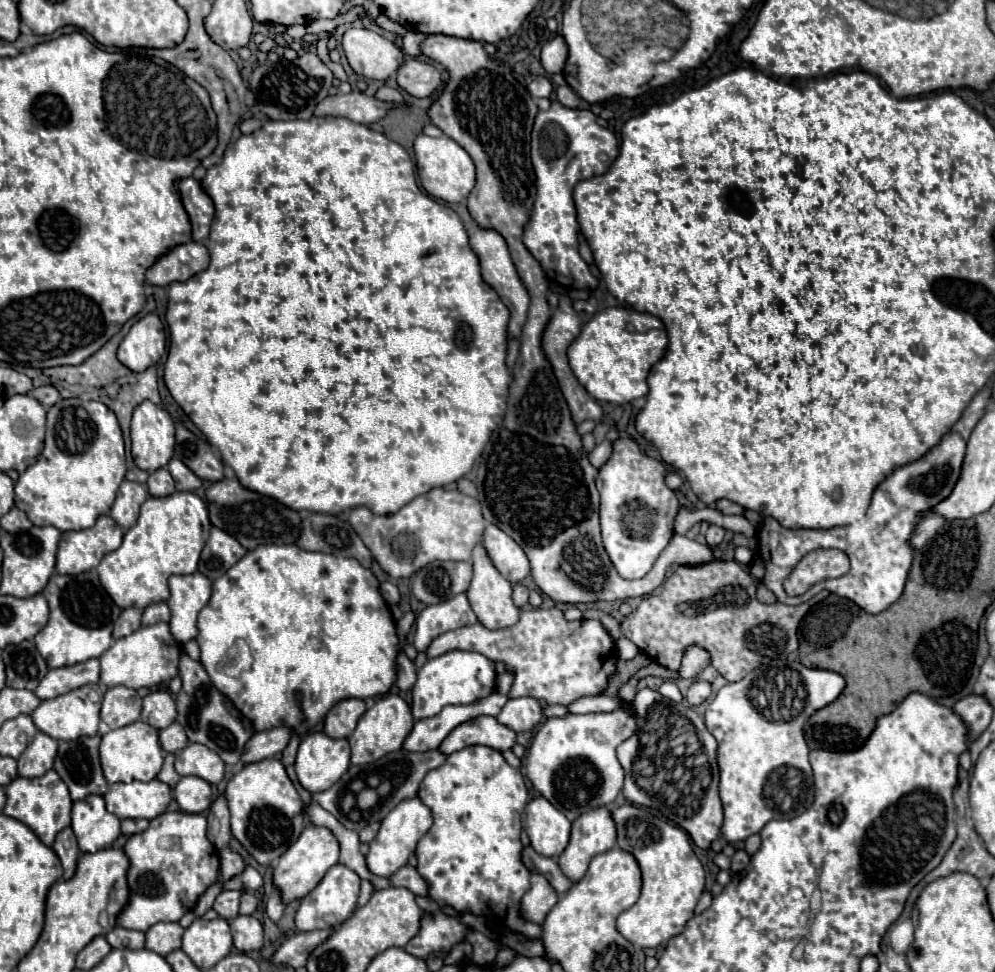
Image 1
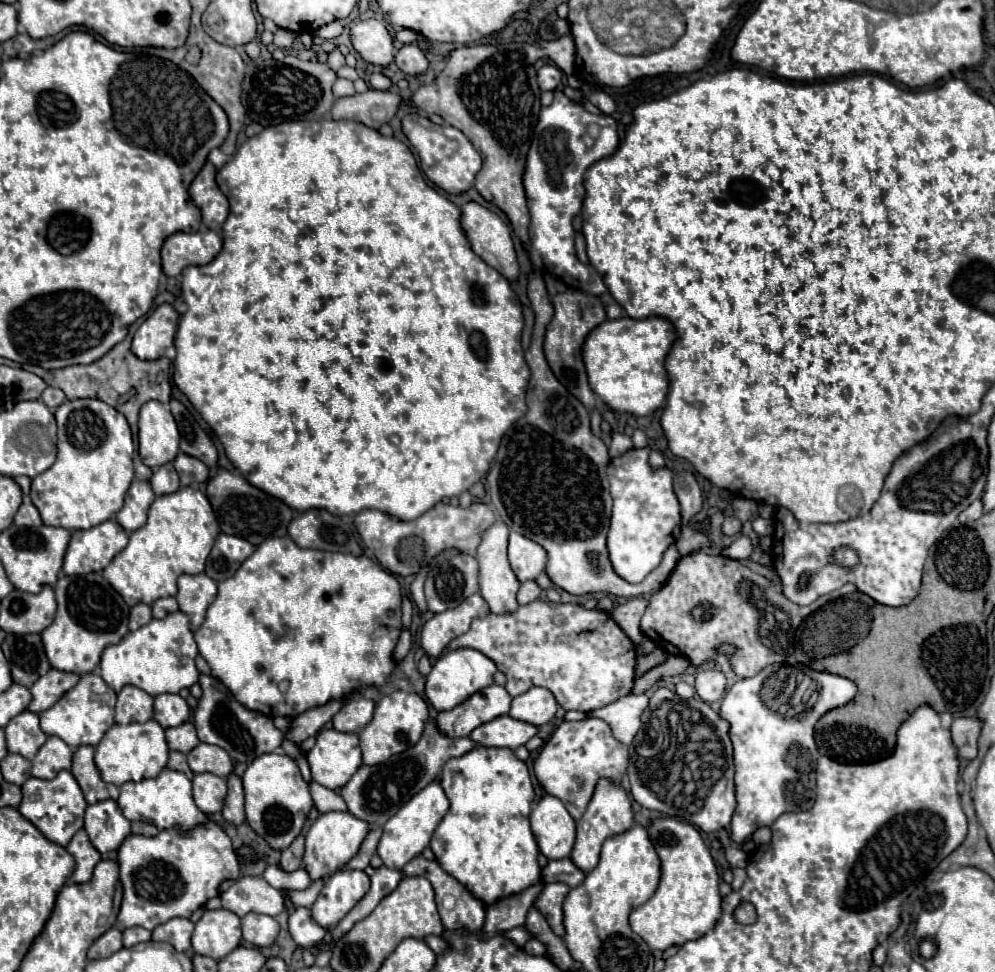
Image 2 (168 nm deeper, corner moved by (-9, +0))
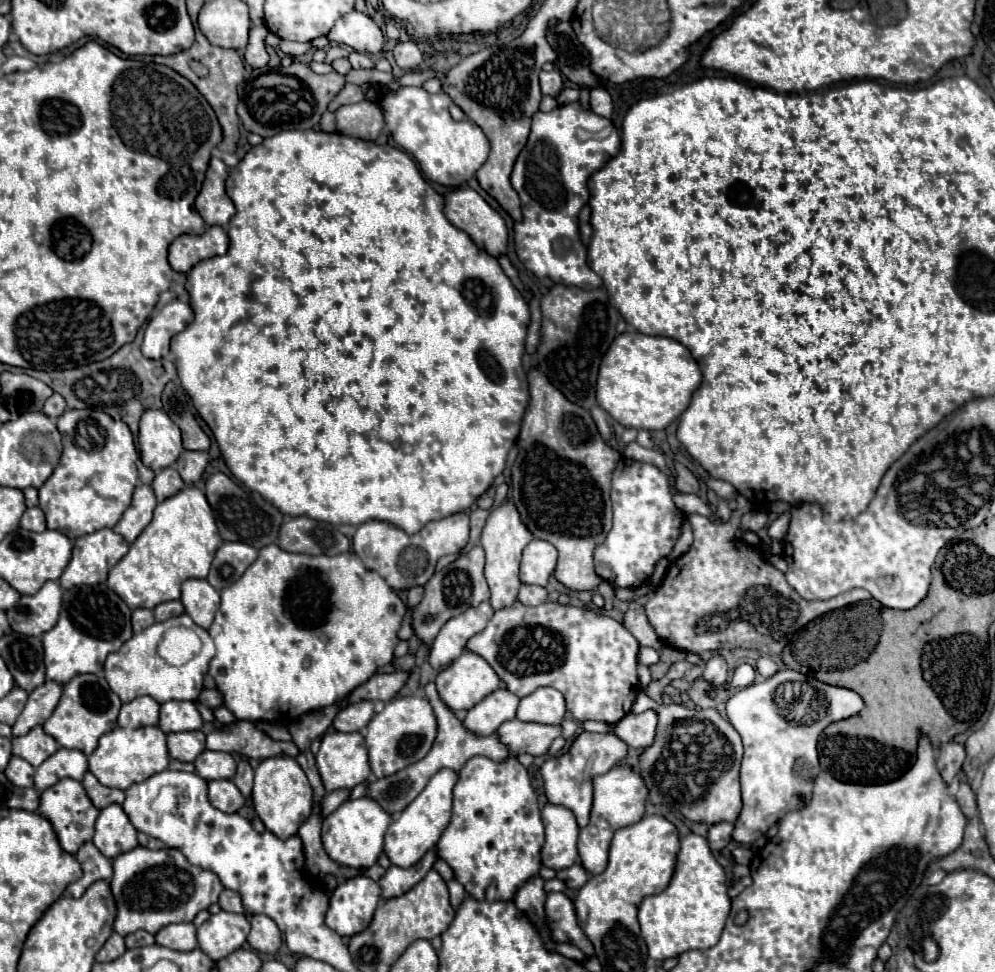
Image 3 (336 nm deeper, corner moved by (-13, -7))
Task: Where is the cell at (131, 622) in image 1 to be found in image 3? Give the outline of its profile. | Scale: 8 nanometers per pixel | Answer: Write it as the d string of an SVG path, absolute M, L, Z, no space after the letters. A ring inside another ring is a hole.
M147 608L133 610L133 632L135 634L139 634L143 628L149 628L151 624L155 624L153 610L147 610Z

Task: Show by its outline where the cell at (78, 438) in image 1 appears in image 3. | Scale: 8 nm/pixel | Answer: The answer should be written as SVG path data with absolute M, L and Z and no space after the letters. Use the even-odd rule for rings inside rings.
M85 408L63 412L57 420L57 428L63 436L63 454L55 472L39 488L39 508L45 512L47 528L61 530L71 540L97 532L99 528L113 528L131 504L131 494L138 482L135 460L139 458L139 453L129 426L121 420L113 420L103 410Z

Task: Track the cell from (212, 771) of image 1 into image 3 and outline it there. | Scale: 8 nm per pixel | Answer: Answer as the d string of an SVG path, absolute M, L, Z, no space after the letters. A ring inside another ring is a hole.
M205 750L199 754L199 758L193 762L195 770L205 780L231 780L235 776L235 760L227 752L213 752Z

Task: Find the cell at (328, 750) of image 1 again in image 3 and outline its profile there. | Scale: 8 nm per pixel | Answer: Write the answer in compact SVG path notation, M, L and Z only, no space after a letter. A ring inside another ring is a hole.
M359 732L325 734L321 738L321 748L319 748L315 760L317 760L317 770L319 770L319 776L321 776L321 782L323 782L327 792L341 790L341 788L351 790L357 784L363 784L371 776L371 768L369 768L369 762L367 762L365 740Z

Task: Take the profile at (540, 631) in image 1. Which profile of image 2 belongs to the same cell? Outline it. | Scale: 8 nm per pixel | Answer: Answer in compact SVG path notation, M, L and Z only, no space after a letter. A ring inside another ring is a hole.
M533 601L527 605L519 605L513 613L489 613L483 619L475 619L471 623L471 629L463 633L461 637L453 639L449 643L449 649L459 647L471 647L493 659L499 671L505 673L507 683L505 689L509 695L521 695L529 687L545 687L549 689L557 703L565 711L595 711L603 705L609 705L617 701L619 697L625 697L633 689L635 679L635 645L633 641L623 633L623 629L611 619L609 613L599 609L583 609L579 605L567 605L567 603L549 603L549 601Z

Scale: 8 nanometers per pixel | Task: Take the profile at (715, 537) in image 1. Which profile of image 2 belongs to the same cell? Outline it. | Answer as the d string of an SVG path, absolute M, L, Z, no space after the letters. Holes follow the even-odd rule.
M731 515L725 517L725 521L723 521L723 533L725 535L739 535L741 529L743 529L743 523L737 517L731 517Z

